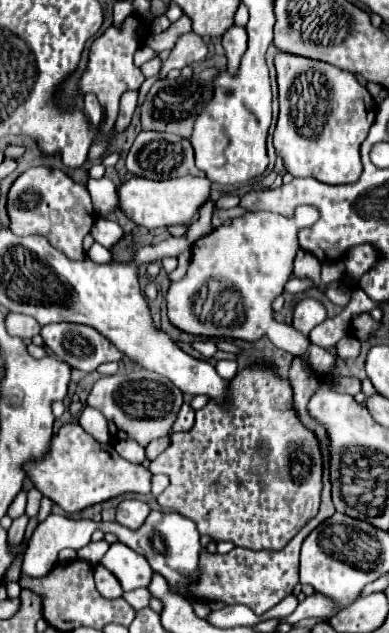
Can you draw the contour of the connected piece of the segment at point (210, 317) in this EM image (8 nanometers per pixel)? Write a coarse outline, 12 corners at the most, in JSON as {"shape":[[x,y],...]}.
{"shape":[[247,212],[191,246],[167,290],[181,332],[303,358],[307,336],[273,322],[297,232],[318,219]]}

